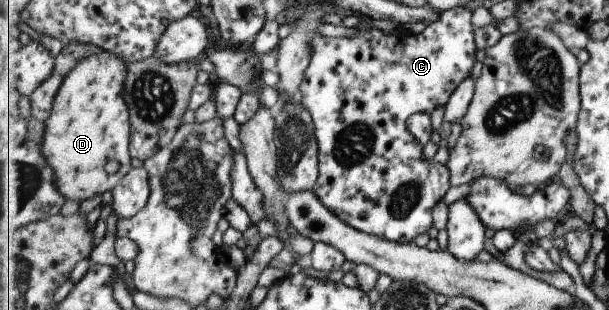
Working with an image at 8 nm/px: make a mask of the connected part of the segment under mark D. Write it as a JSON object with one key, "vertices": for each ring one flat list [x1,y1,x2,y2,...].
{"vertices":[[103,50,102,53,82,59,65,76,62,88,54,101,52,114,45,123,42,150,57,170,58,189,66,200,82,203,92,197,104,195,106,191,113,193,114,189,118,188,118,183,133,169,130,154,133,126,129,103,125,97,129,67,129,62,121,54]]}

